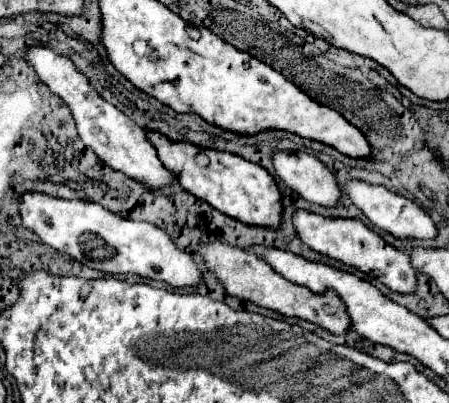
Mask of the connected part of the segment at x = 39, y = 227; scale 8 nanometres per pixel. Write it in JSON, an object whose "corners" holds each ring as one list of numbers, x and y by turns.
{"corners":[[25,194,21,200,23,226,33,230,45,244,69,254,89,268,107,274,139,274,143,278,161,280,171,286,199,286,203,284,203,272,195,264,193,256,175,246,159,226,151,222,131,222,113,212,107,212,97,202,87,200,63,200,45,194]]}

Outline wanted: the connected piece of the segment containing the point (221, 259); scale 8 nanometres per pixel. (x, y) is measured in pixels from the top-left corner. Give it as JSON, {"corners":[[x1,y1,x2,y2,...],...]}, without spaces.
{"corners":[[219,240,205,244,203,248,199,248,199,252,203,252,203,258,205,258,209,270,223,282,223,286,227,288,229,294,239,296,243,300,251,300,251,302,259,304,261,308,275,310,281,316,303,318,307,322,321,326,323,330,327,330,335,336,347,334,351,330,351,320,347,316,345,304,339,300,339,296,335,296,335,292,315,294,309,288,303,288,299,284,291,284,283,276,279,276,265,260,259,260,259,256,249,254,249,252,235,248,235,246,223,244]]}

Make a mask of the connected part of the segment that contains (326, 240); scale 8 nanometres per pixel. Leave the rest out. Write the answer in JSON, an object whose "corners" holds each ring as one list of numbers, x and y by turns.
{"corners":[[297,210,293,216,295,230,299,238,313,248,315,252,329,256,333,260,339,260,347,266,353,266,371,278,377,278,385,284,389,284,389,290,399,294,413,294,417,292,417,272,411,266,411,258,403,254,401,250,389,246,379,234,369,230,361,220,345,220,345,218,323,218,319,214]]}

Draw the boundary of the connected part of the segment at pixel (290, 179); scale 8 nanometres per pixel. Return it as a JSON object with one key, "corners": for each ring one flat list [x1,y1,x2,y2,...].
{"corners":[[279,152,273,156,273,166,277,178,307,202,325,208,339,206,343,190,319,158,305,152]]}

